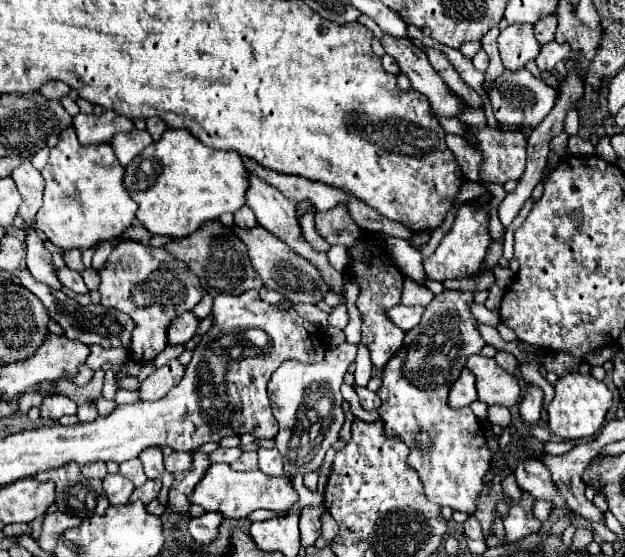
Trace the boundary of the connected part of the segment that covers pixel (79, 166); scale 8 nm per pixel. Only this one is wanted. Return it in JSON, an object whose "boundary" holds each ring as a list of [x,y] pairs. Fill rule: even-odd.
{"boundary":[[[69,126],[69,130],[65,130],[59,136],[59,144],[51,148],[49,162],[41,170],[41,174],[45,178],[45,194],[43,194],[43,206],[35,216],[35,228],[41,230],[47,236],[47,240],[51,240],[55,246],[63,250],[93,248],[103,240],[119,238],[131,226],[137,212],[137,204],[129,198],[129,192],[123,186],[125,168],[117,162],[111,144],[81,146],[75,128]]]}

